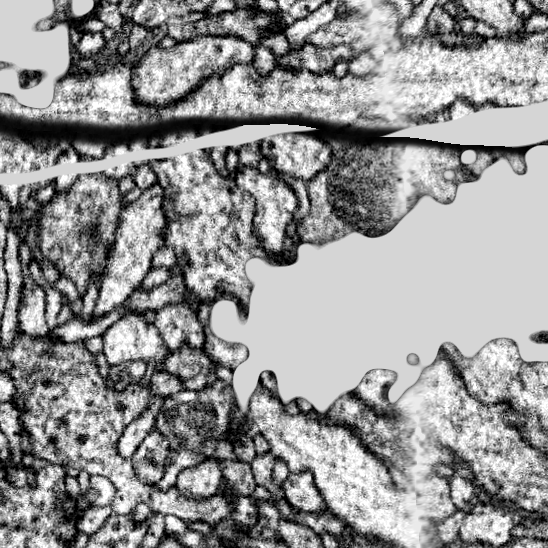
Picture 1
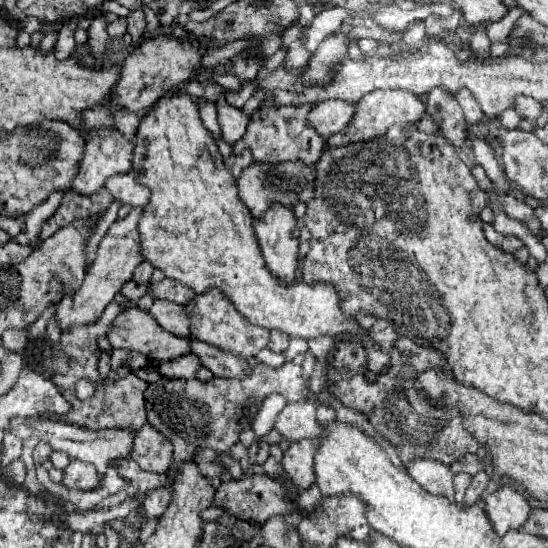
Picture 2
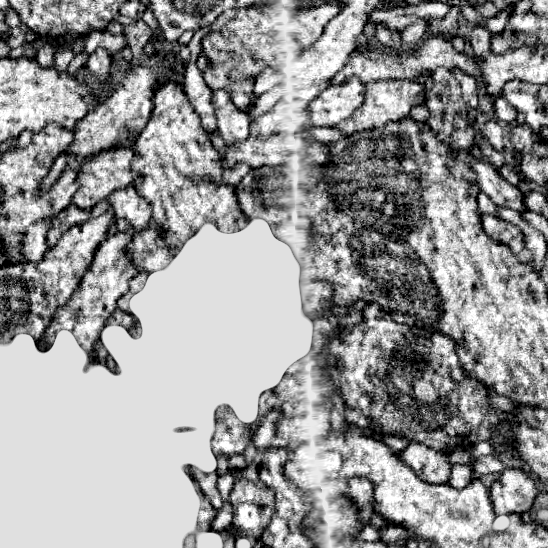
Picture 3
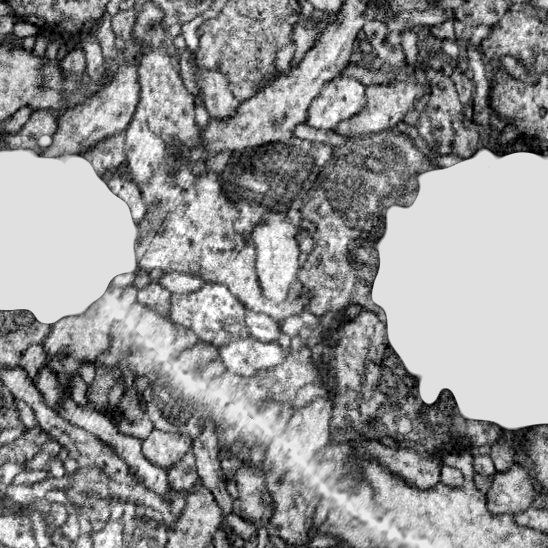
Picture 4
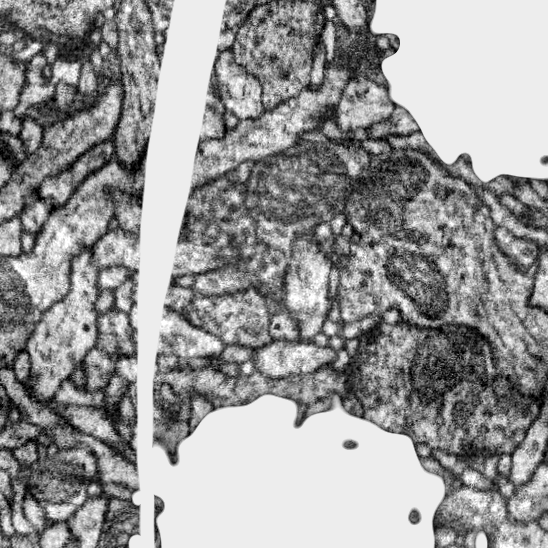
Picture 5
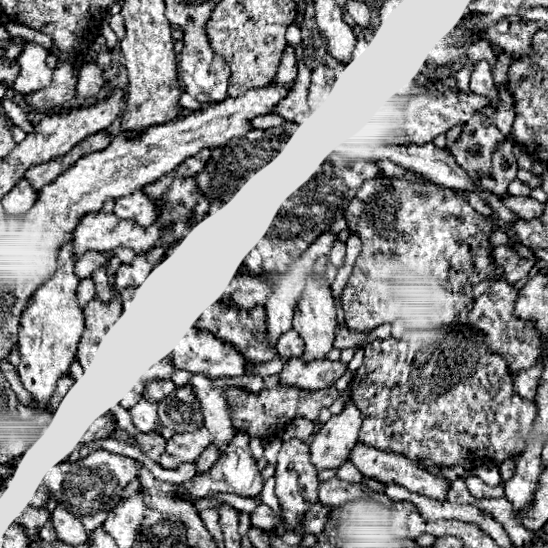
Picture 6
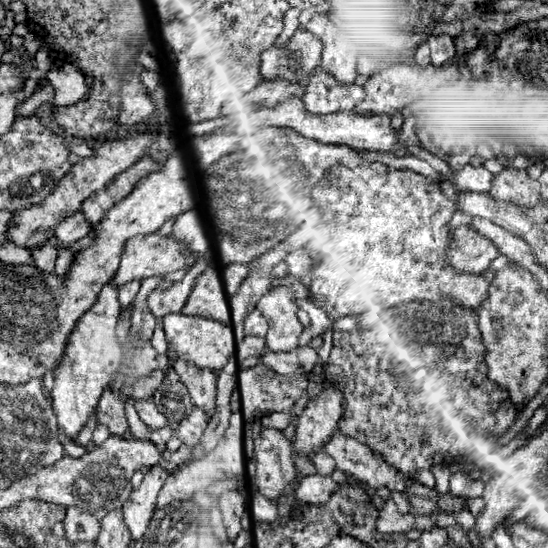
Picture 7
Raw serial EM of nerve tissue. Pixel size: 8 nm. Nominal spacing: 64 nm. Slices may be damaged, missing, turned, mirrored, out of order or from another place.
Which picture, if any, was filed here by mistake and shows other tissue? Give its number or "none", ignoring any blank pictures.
none

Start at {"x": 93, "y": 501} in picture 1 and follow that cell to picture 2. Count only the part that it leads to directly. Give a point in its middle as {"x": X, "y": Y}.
{"x": 101, "y": 447}

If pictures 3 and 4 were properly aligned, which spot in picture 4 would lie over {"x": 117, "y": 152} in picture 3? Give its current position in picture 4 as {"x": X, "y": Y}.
{"x": 108, "y": 137}

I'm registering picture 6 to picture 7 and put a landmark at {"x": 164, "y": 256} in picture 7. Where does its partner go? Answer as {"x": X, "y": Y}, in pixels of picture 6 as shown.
{"x": 114, "y": 231}

